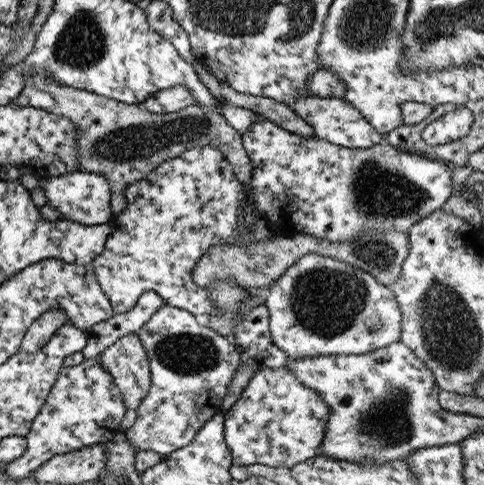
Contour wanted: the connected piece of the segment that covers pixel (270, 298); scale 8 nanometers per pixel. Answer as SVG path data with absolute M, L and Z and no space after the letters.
M315 253L302 256L270 285L264 296L273 343L292 359L320 355L361 355L398 342L401 337L402 312L392 286L386 286L368 272L328 256Z

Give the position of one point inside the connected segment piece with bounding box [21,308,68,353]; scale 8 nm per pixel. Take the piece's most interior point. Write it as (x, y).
(40, 331)

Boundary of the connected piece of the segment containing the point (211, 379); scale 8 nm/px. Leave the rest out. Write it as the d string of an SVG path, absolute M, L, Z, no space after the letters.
M162 306L148 324L144 324L137 332L146 349L151 373L151 387L136 412L138 417L134 425L125 431L125 437L137 450L154 450L161 455L168 455L179 448L190 444L194 435L214 414L222 413L220 402L224 400L232 380L237 376L241 364L240 353L232 338L222 336L206 326L202 326L196 315L172 306Z

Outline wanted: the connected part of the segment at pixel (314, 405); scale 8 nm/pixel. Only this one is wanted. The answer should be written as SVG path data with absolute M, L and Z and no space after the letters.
M263 369L253 374L252 380L242 390L240 398L224 413L224 440L231 452L232 465L264 464L266 466L292 468L316 456L320 452L326 433L330 408L322 396L304 386L287 370Z

